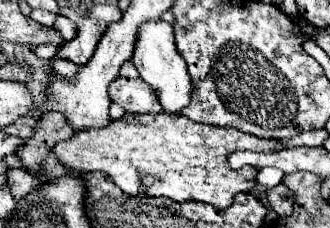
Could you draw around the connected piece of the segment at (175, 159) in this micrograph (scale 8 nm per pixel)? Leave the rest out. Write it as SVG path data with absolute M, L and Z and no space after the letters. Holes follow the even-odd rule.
M161 112L161 114L125 114L121 120L113 120L109 126L105 126L105 128L91 128L91 130L83 130L83 132L75 132L69 140L65 140L65 142L59 142L59 144L55 144L55 148L53 148L53 152L57 154L57 158L61 160L61 164L65 164L65 166L69 166L69 168L73 168L73 170L79 170L79 172L95 172L95 170L103 170L103 172L107 172L109 176L111 176L111 180L123 190L123 192L129 192L131 196L133 194L143 194L143 192L147 192L147 196L167 196L167 198L171 198L171 200L175 200L175 202L187 202L187 200L199 200L199 202L207 202L207 204L211 204L211 206L215 206L215 208L227 208L231 202L233 202L233 196L235 194L239 194L239 192L251 192L255 186L257 186L257 180L255 180L255 176L257 176L257 168L241 168L241 170L233 170L231 166L229 166L229 162L227 162L227 156L229 154L233 154L233 152L237 152L237 150L255 150L255 152L277 152L277 150L281 150L283 146L277 142L277 140L265 140L265 138L257 138L257 136L253 136L253 134L245 134L245 132L241 132L241 130L237 130L237 128L221 128L221 126L207 126L207 124L197 124L197 122L191 122L191 120L187 120L185 116L179 116L179 114L167 114L167 112ZM143 176L153 176L155 178L155 182L153 182L153 186L141 186L141 178Z

